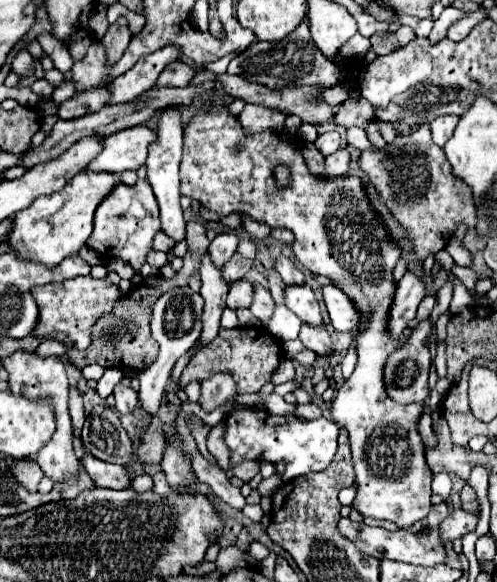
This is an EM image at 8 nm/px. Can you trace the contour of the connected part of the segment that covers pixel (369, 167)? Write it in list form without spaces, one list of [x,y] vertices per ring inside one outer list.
[[[419,125],[409,135],[397,135],[395,143],[383,149],[361,151],[359,169],[369,177],[369,183],[385,201],[391,215],[405,227],[405,235],[413,241],[411,249],[419,263],[431,253],[445,249],[457,225],[473,229],[473,195],[467,185],[461,185],[457,177],[449,173],[449,161],[443,149],[431,141],[429,125]]]

